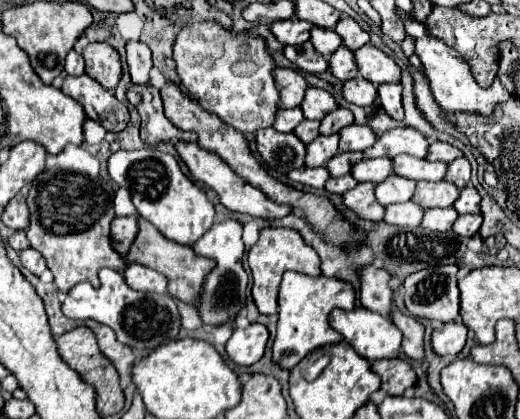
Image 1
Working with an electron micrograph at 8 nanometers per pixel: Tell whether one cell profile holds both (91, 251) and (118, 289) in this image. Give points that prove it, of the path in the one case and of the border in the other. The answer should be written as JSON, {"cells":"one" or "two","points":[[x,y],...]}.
{"cells":"two","points":[[66,293],[80,282],[89,282],[92,286],[98,287],[100,285],[99,271],[102,268],[108,267],[116,272],[123,273]]}

